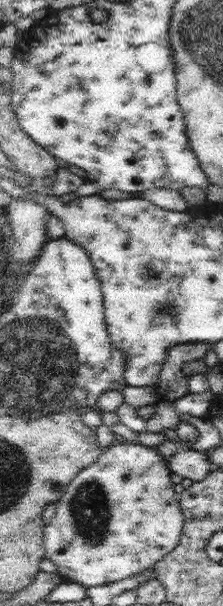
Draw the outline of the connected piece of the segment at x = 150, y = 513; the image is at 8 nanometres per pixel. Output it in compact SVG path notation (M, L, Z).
M131 442L131 444L112 444L104 454L91 467L85 468L80 475L77 476L75 482L71 484L68 491L64 494L64 498L58 504L57 512L46 525L46 544L48 549L48 558L55 564L65 578L84 584L87 589L93 586L103 586L103 584L111 584L111 582L119 582L138 574L145 574L148 570L156 568L166 556L169 556L177 547L180 546L184 536L184 528L186 523L184 507L180 501L180 495L175 492L175 482L171 478L174 472L170 463L165 460L165 456L158 450L153 450L141 443Z

